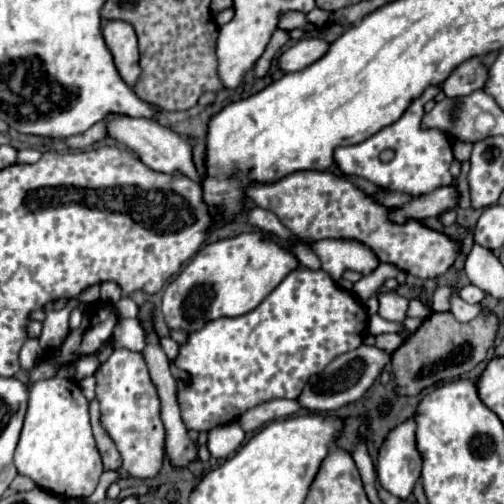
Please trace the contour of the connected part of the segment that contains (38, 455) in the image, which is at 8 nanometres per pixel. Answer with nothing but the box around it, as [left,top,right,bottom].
[14,377,104,499]

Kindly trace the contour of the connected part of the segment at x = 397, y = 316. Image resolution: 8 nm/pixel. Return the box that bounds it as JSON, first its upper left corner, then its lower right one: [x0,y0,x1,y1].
[378,292,409,322]

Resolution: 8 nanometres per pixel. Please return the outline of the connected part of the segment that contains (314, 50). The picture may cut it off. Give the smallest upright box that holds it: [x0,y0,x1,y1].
[278,39,328,73]

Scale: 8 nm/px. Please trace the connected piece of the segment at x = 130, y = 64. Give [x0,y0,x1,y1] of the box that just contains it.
[104,21,142,87]

